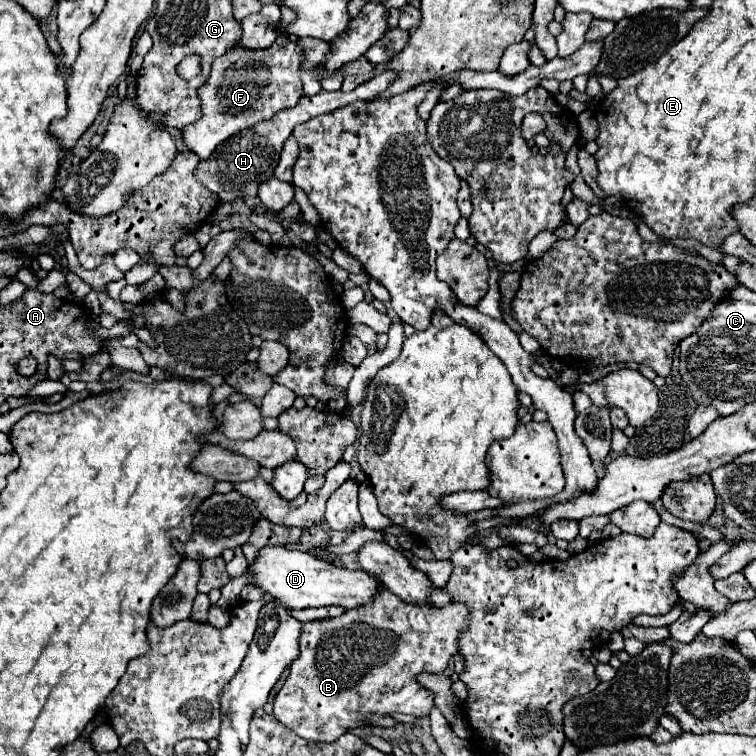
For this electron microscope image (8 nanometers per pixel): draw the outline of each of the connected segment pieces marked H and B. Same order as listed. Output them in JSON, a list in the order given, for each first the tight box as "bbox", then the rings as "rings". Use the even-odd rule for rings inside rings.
[{"bbox":[194,71,398,201],"rings":[[[382,71],[380,75],[372,77],[370,81],[358,85],[354,91],[344,93],[344,91],[320,91],[314,97],[302,97],[302,101],[298,101],[296,107],[286,109],[282,113],[276,113],[274,119],[270,121],[262,121],[258,125],[254,125],[254,129],[244,129],[242,133],[236,133],[234,137],[230,137],[230,141],[224,141],[222,145],[218,145],[218,149],[204,161],[198,163],[194,177],[212,193],[216,191],[220,201],[234,201],[238,197],[250,197],[256,195],[258,189],[258,181],[262,181],[262,177],[270,177],[274,165],[278,165],[278,157],[280,157],[280,149],[284,145],[284,141],[288,139],[288,135],[292,133],[294,125],[304,123],[312,117],[324,115],[324,113],[332,113],[340,107],[346,107],[354,101],[372,101],[376,99],[380,93],[384,93],[388,89],[388,85],[398,77],[396,71]],[[270,157],[270,159],[268,159]]]},{"bbox":[274,591,466,741],"rings":[[[390,591],[374,597],[374,601],[362,609],[344,611],[334,619],[304,623],[300,657],[294,665],[290,665],[290,675],[280,693],[274,697],[274,717],[296,735],[310,741],[336,741],[352,729],[368,727],[364,717],[372,713],[408,713],[414,717],[426,717],[434,707],[434,693],[422,687],[416,677],[420,673],[442,673],[446,669],[450,657],[458,651],[456,641],[464,627],[466,609],[462,609],[462,605],[450,603],[442,609],[424,607],[423,610],[423,606],[404,603]]]}]

